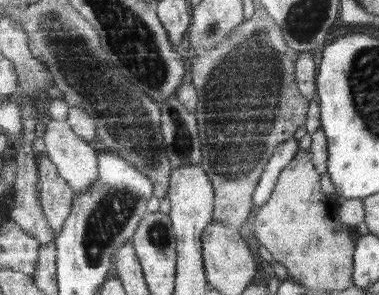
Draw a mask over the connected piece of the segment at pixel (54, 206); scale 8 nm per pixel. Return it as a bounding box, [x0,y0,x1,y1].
[36,151,76,239]

